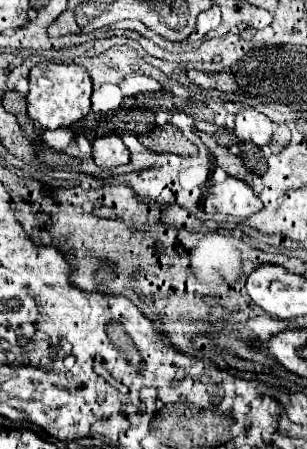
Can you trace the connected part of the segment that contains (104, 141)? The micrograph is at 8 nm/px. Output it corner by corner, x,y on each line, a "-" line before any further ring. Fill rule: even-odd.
118,135
96,137
92,141
92,157
100,167
118,167
130,161
130,151
124,147

